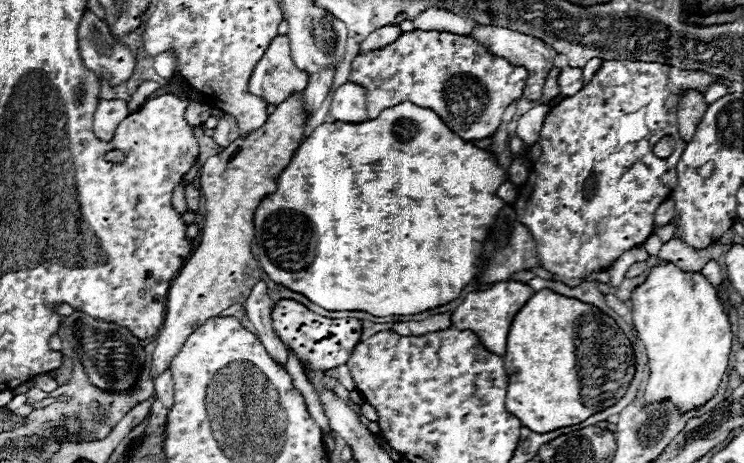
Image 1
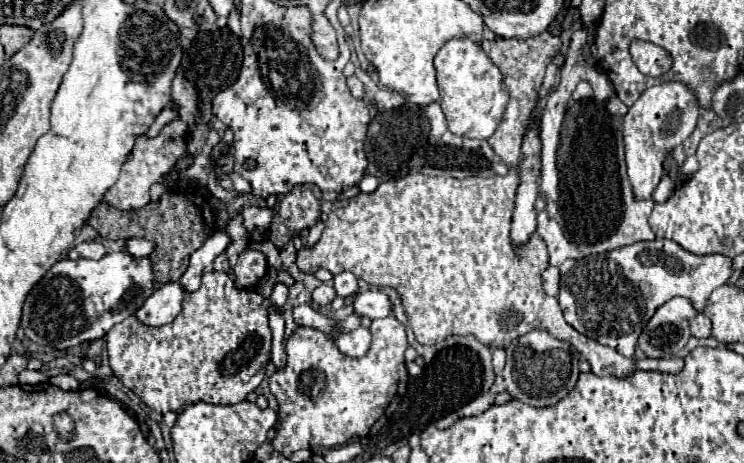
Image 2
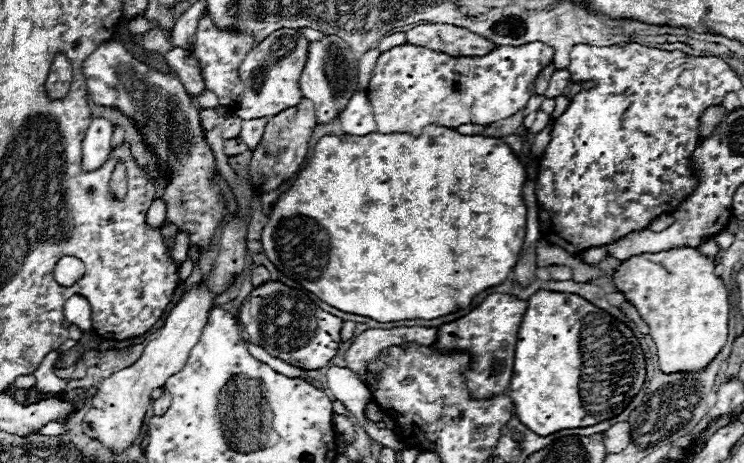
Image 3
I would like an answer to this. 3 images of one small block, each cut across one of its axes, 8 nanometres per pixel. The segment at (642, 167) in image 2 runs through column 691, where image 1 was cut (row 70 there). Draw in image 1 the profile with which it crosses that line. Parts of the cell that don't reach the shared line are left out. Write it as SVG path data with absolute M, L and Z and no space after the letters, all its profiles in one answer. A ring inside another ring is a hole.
M90 10L82 16L82 22L78 26L78 50L82 54L82 62L88 70L92 70L98 78L108 80L108 84L114 88L122 82L128 82L128 78L134 74L134 66L136 66L136 58L132 54L132 50L122 44L106 26L104 20L100 20L96 14L92 14Z

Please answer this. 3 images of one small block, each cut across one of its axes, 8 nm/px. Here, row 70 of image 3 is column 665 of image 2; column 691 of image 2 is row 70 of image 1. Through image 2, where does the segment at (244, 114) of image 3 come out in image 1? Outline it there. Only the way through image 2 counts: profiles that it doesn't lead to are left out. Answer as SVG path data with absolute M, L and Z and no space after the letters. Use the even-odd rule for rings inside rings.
M276 36L260 62L254 66L248 92L262 98L266 104L282 104L292 94L302 94L308 84L308 74L296 68L290 54L290 40Z

